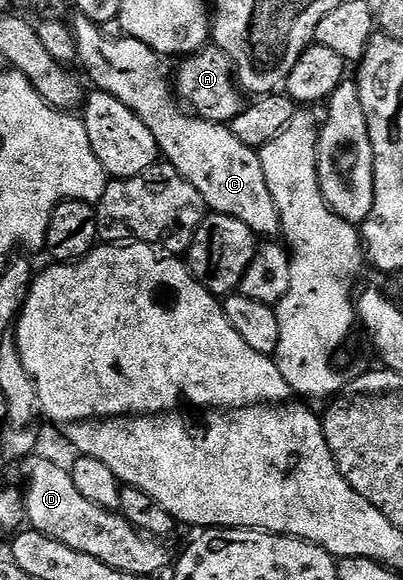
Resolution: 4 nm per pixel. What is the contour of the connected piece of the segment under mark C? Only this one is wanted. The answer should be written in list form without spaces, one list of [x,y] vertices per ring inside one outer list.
[[[81,17],[75,20],[72,26],[78,46],[77,62],[82,63],[83,69],[86,70],[85,78],[90,78],[97,90],[108,93],[116,97],[116,101],[128,105],[128,109],[132,109],[132,113],[136,113],[136,117],[140,117],[140,121],[144,121],[144,125],[152,129],[152,137],[156,137],[161,158],[173,165],[180,177],[184,177],[184,181],[189,181],[195,187],[196,193],[204,197],[207,208],[216,215],[236,217],[236,221],[242,221],[260,237],[281,236],[280,213],[276,209],[276,201],[272,201],[272,193],[268,193],[263,156],[255,148],[238,140],[236,133],[232,133],[227,124],[200,119],[184,109],[171,76],[169,79],[162,68],[163,60],[148,45],[144,45],[144,41],[136,41],[129,37],[113,39],[110,35],[102,35],[103,28],[99,24]]]

